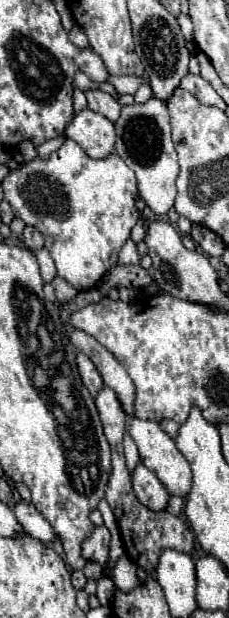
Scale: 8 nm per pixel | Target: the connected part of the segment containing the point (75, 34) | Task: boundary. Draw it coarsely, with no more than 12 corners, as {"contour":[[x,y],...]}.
{"contour":[[73,25],[69,39],[77,47],[89,47],[87,35],[79,25]]}

